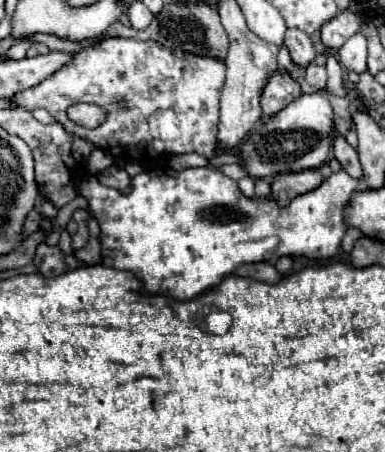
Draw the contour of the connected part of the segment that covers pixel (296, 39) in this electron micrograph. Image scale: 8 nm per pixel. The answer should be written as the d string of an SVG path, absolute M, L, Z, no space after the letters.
M287 29L285 47L289 49L289 55L291 55L293 63L301 69L305 69L307 65L311 65L315 61L317 51L313 47L313 39L299 29Z

